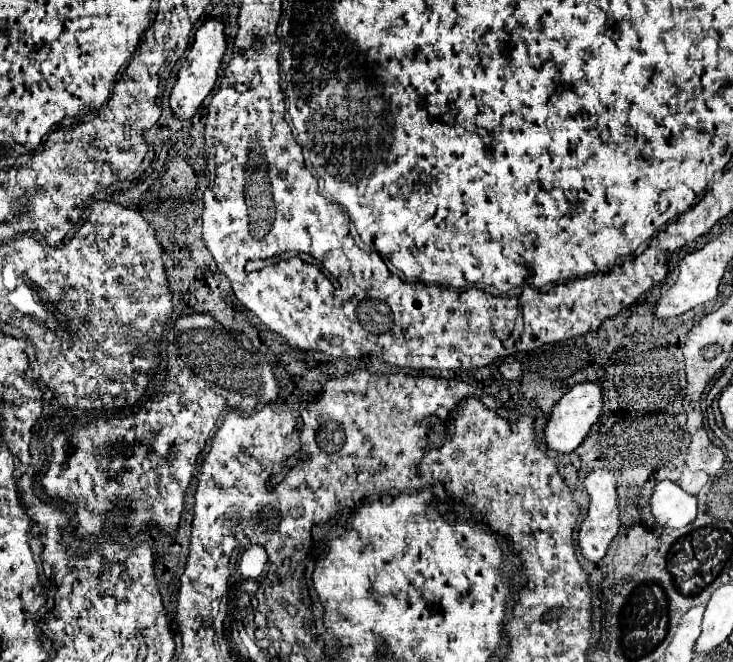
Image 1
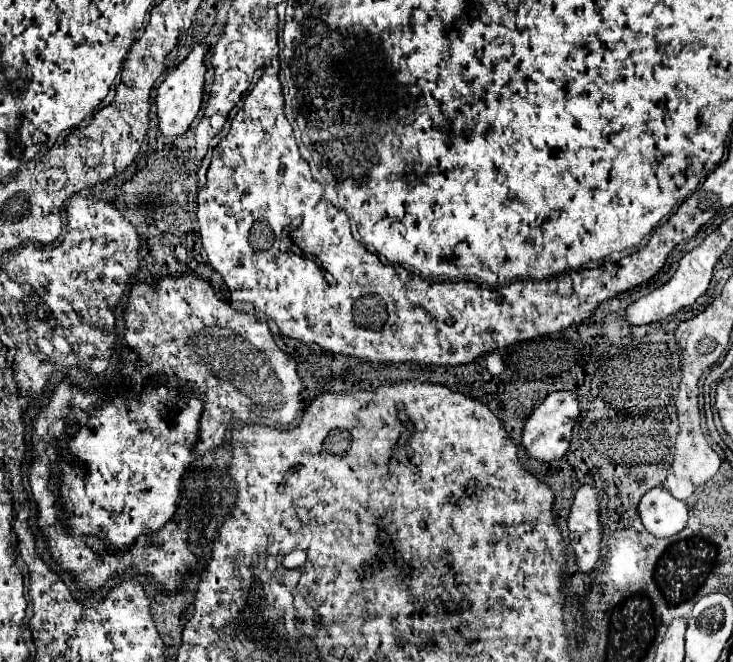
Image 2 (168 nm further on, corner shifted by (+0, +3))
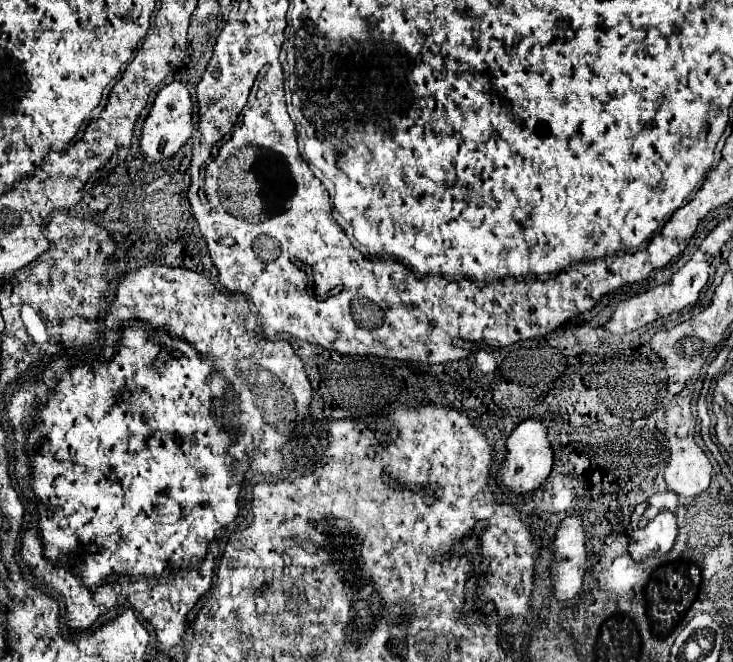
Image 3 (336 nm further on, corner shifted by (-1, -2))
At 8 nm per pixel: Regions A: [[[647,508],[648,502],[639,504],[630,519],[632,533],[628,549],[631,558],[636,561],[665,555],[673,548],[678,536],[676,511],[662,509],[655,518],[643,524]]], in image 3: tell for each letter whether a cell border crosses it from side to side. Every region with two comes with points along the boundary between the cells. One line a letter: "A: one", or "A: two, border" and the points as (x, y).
A: one

